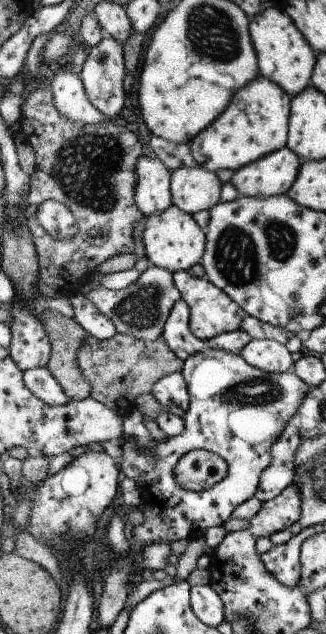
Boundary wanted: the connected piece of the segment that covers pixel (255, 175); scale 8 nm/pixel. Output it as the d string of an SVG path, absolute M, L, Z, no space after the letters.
M284 146L237 170L230 182L241 196L267 198L285 195L297 181L301 163L298 153Z

